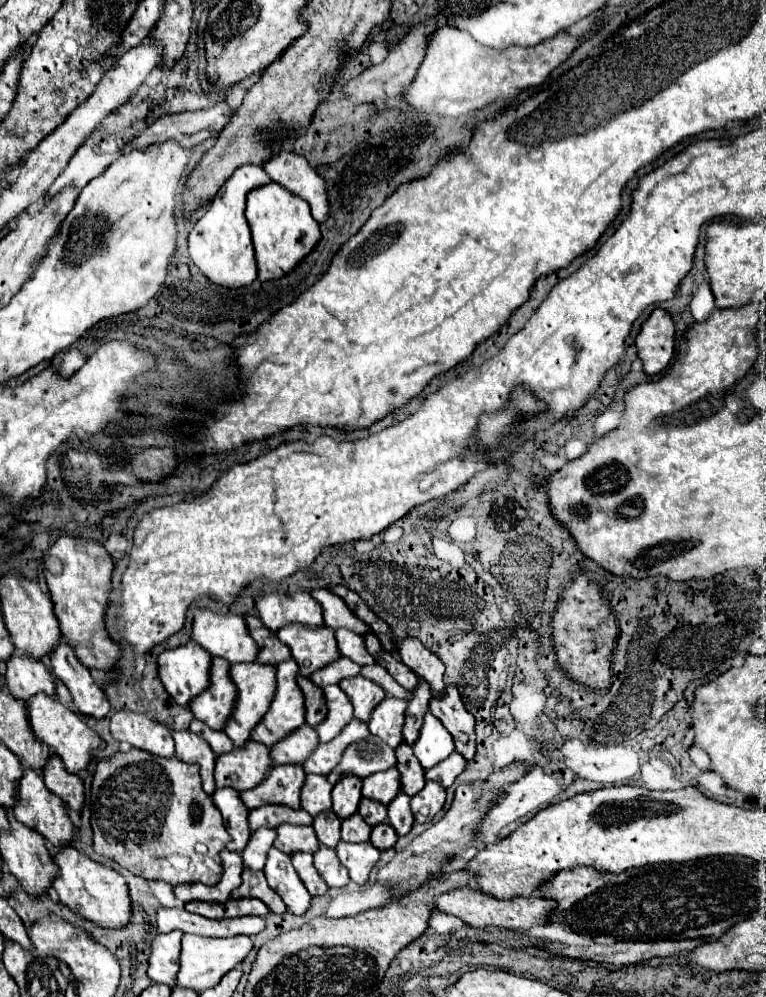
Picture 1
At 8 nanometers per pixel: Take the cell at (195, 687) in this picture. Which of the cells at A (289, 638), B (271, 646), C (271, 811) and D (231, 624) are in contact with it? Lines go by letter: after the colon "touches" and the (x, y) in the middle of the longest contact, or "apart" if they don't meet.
A: apart
B: apart
C: apart
D: touches (202, 648)

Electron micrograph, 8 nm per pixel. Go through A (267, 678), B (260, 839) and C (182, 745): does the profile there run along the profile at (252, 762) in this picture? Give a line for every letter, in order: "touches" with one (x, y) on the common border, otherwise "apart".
A: touches (243, 745)
B: apart
C: touches (213, 772)

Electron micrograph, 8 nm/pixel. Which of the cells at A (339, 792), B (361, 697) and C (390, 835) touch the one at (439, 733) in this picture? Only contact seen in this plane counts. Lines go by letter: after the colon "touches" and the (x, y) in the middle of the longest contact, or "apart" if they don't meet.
A: apart
B: apart
C: apart

